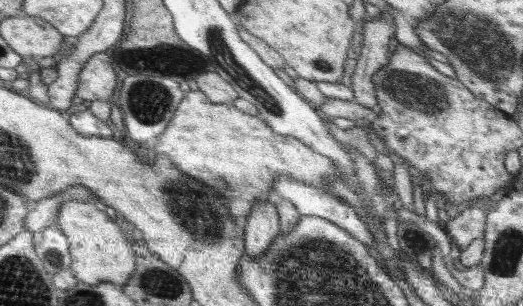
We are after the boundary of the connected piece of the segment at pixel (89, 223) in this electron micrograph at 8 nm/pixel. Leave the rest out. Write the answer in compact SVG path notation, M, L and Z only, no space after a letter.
M65 201L59 209L56 224L70 240L71 270L79 281L87 285L125 285L129 275L134 275L137 267L134 251L127 247L117 223L94 203Z

